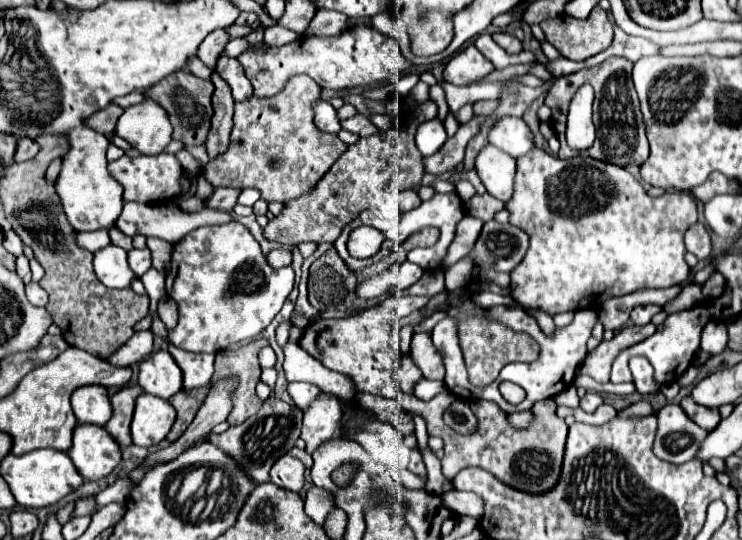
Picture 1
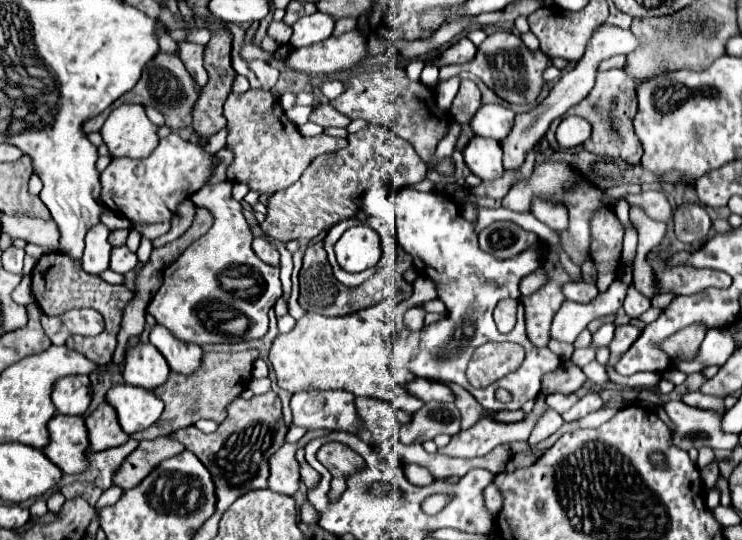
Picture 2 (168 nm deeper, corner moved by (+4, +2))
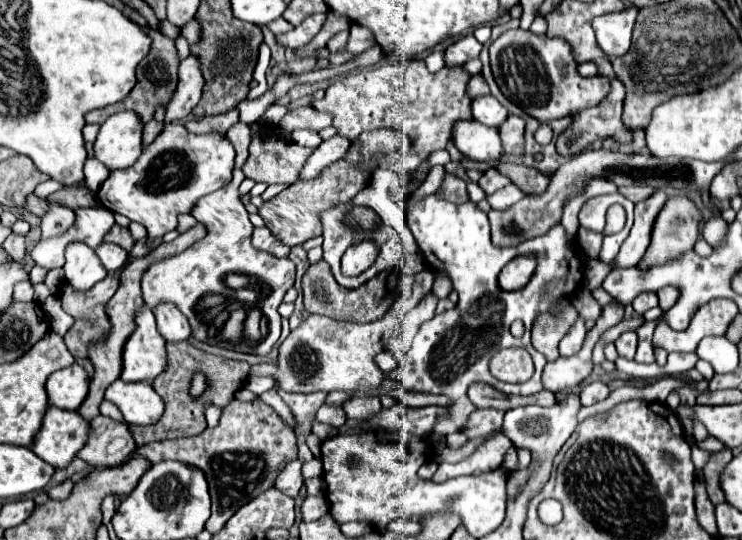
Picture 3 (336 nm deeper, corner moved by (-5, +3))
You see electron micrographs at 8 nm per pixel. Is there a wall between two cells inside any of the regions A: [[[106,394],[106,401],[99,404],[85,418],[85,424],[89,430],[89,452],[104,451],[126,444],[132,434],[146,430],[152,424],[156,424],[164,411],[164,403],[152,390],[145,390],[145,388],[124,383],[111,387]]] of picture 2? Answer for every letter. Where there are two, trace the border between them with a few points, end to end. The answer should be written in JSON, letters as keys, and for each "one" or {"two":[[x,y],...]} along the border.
{"A":{"two":[[105,401],[115,410],[120,427],[129,437]]}}

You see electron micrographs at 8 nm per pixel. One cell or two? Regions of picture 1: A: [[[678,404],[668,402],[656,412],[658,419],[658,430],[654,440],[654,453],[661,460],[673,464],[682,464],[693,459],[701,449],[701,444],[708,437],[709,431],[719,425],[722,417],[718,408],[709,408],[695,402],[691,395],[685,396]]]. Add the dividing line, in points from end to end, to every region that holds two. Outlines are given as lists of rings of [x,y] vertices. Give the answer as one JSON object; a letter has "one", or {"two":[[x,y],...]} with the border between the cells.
{"A":{"two":[[680,404],[680,407],[698,425],[708,431]]}}

